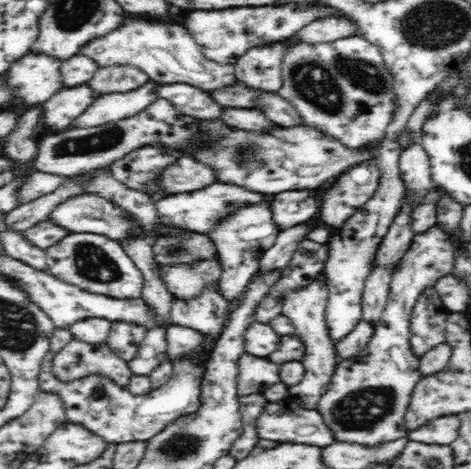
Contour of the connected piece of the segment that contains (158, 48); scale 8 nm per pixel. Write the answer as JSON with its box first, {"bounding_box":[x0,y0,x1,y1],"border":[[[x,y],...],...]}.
{"bounding_box":[77,15,240,92],"border":[[[129,15],[118,28],[84,43],[77,54],[85,54],[99,68],[135,66],[143,70],[149,80],[160,84],[191,84],[208,92],[240,84],[235,77],[234,64],[218,64],[208,60],[187,28],[172,20],[144,19]]]}

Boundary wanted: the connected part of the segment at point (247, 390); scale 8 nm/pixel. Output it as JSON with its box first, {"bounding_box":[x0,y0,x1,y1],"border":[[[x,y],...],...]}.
{"bounding_box":[237,352,279,397],"border":[[[246,352],[240,355],[237,381],[239,397],[260,394],[268,386],[279,382],[279,364]]]}

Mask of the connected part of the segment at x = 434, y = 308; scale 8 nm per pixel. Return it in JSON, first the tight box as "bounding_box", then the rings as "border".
{"bounding_box":[409,286,450,357],"border":[[[434,286],[426,288],[418,296],[409,326],[411,349],[416,356],[421,357],[445,342],[445,320],[450,313]]]}

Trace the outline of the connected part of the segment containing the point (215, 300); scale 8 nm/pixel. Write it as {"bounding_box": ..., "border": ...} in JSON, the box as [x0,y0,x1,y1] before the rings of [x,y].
{"bounding_box":[169,283,227,338],"border":[[[212,283],[187,301],[173,297],[169,324],[192,328],[204,336],[218,338],[224,330],[226,311],[227,302],[220,293],[218,283]]]}

